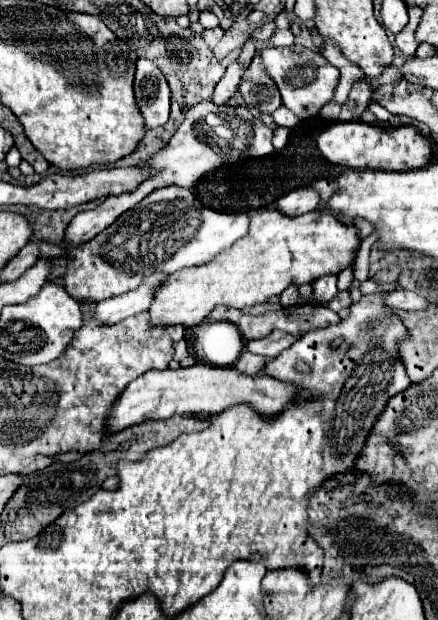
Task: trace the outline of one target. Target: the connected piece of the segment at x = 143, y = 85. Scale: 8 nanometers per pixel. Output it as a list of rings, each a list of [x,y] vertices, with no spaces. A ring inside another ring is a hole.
[[[138,59],[134,95],[146,129],[160,127],[170,115],[170,89],[162,71],[148,59]]]

